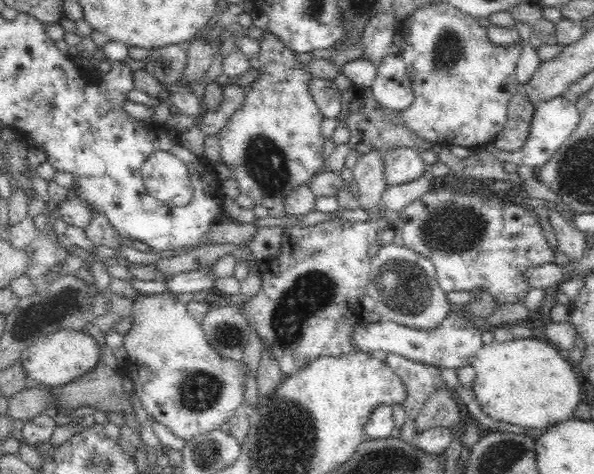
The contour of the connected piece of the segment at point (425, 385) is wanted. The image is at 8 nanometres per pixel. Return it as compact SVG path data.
M387 354L386 363L388 367L393 370L396 376L401 378L403 384L405 384L405 390L407 390L407 395L405 395L405 401L403 401L403 406L406 411L406 418L413 420L419 413L419 410L423 407L423 404L439 389L447 388L445 381L443 380L441 368L437 366L426 365L421 362L412 361L406 359L405 357L400 357L395 354Z

